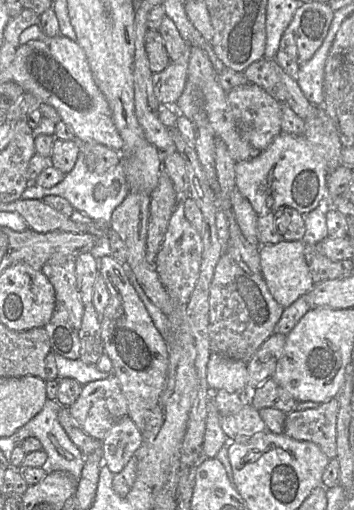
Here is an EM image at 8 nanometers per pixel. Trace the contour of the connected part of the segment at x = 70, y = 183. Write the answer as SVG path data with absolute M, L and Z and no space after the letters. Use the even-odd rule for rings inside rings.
M82 151L79 152L77 161L73 169L65 175L64 179L51 188L44 188L34 183L30 183L29 186L22 193L21 199L39 199L42 200L45 196L56 195L65 198L72 207L89 217L96 224L105 224L110 228L110 221L113 211L123 202L127 194L129 193L128 184L126 181L126 176L124 173L123 160L121 159L119 163L110 168L104 174L96 174L89 170L85 163L84 154ZM116 181L119 184L119 191L115 196L107 197L103 201L97 201L94 198L94 189L97 185L103 185L104 187L109 187Z

